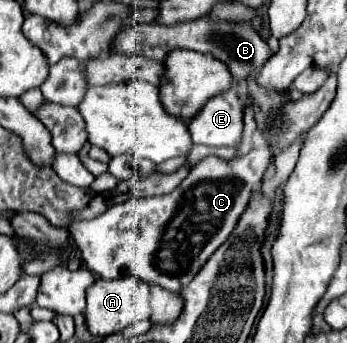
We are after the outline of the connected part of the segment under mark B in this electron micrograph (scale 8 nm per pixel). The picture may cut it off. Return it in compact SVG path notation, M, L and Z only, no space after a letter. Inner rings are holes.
M200 17L200 19L192 19L192 21L180 21L174 25L132 25L130 29L126 29L126 33L122 33L122 37L118 37L118 41L114 43L114 51L122 51L122 53L138 53L142 57L150 57L150 59L158 59L164 61L166 53L172 49L192 49L198 53L208 53L214 59L222 61L232 77L236 81L248 79L250 75L258 73L264 63L270 59L272 49L266 43L266 39L254 29L254 25L250 21L218 21L212 17Z

